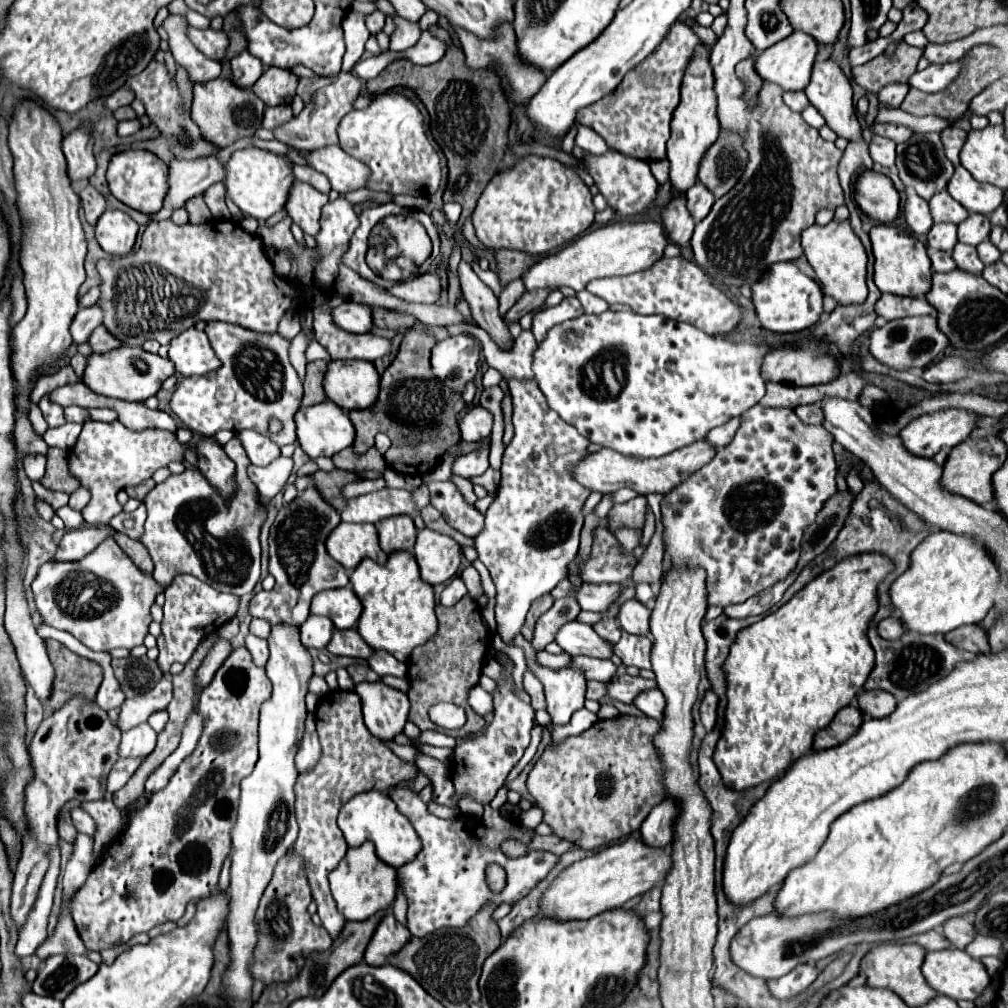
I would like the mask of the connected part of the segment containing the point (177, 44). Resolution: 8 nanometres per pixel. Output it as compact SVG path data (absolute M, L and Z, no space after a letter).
M169 15L163 22L169 34L169 46L175 62L187 70L191 84L207 82L221 76L221 64L209 60L207 56L201 56L201 52L193 48L193 44L189 44L189 38L185 36L185 24L186 19L179 15Z

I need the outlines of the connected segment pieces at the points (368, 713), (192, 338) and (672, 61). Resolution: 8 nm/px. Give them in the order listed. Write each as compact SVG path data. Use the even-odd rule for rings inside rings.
M359 682L355 692L363 702L367 730L379 740L393 740L403 732L409 712L409 698L383 682Z
M189 328L169 342L169 360L181 376L209 374L221 364L207 340L207 334L197 328Z
M675 22L663 42L645 60L633 66L609 96L603 96L577 112L577 122L593 128L599 136L603 136L609 148L625 156L647 162L663 160L665 144L671 134L671 116L679 104L681 76L685 74L689 56L697 44L701 44L701 40L687 24Z

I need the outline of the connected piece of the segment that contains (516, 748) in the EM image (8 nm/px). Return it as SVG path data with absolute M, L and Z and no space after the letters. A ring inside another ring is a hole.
M513 680L497 684L497 690L493 692L493 702L495 702L495 716L493 722L485 728L485 732L465 740L455 748L453 784L457 788L457 800L463 796L471 796L481 804L491 802L497 790L503 786L509 772L513 770L513 766L521 760L525 748L529 746L535 710L531 708L531 704L525 704L519 698L515 698Z

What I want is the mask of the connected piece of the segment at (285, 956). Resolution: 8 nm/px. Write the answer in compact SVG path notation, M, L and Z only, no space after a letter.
M293 848L277 862L271 882L267 884L259 908L255 912L257 924L257 946L253 950L253 964L249 966L255 980L261 980L265 986L273 982L293 980L305 964L305 958L313 952L327 950L333 940L325 928L311 922L307 906L311 904L311 888L305 874L305 862Z

